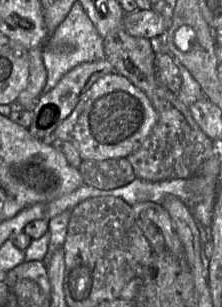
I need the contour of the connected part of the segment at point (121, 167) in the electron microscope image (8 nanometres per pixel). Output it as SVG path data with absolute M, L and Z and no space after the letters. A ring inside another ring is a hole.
M128 158L82 160L78 169L83 177L84 185L101 190L126 186L136 178Z

